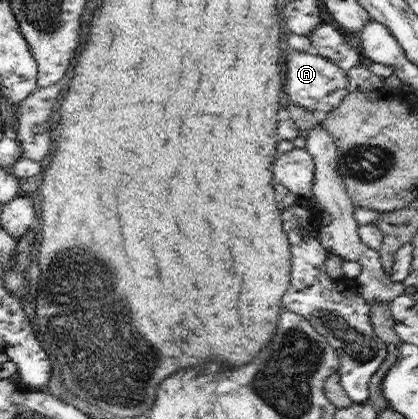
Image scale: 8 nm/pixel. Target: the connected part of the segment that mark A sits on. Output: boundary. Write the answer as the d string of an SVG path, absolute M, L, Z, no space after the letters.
M286 48L284 65L286 66L284 99L305 110L328 114L333 112L348 94L348 78L345 70L315 51L296 51Z

